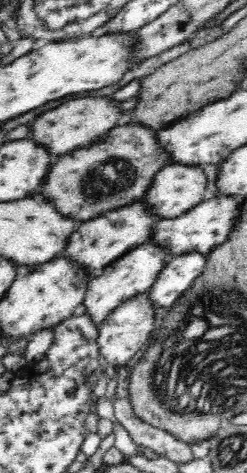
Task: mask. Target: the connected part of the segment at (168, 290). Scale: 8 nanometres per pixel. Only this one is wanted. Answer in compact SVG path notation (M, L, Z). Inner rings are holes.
M192 251L173 255L168 260L157 282L150 288L150 299L156 308L172 307L197 282L208 264L207 254Z

